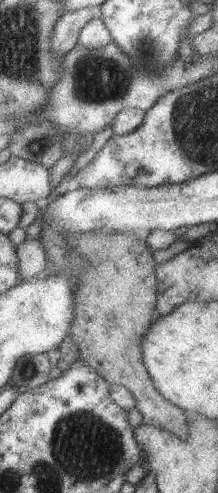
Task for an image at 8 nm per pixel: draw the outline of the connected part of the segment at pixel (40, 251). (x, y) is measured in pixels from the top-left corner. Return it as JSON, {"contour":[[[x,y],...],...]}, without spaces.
{"contour":[[[40,238],[24,241],[18,246],[19,272],[23,282],[44,275],[48,264],[48,250]]]}

